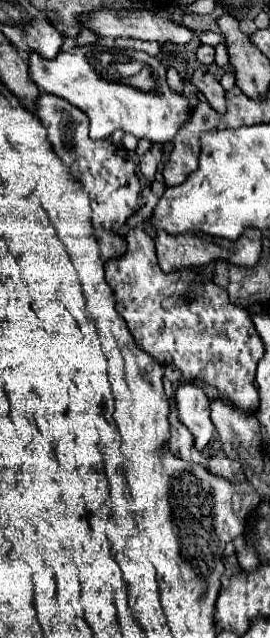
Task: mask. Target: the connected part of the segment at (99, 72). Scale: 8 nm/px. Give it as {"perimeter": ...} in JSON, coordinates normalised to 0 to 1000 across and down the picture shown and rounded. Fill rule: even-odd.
{"perimeter":[[[370,63],[356,72],[281,72],[252,82],[215,82],[215,91],[141,91],[141,85],[104,88],[111,100],[111,122],[133,129],[133,135],[178,147],[200,147],[215,154],[237,154],[289,166],[326,185],[333,185],[333,216],[370,219],[400,216],[422,204],[481,207],[511,216],[548,216],[563,223],[622,223],[652,213],[674,191],[704,185],[704,160],[637,141],[622,141],[607,129],[607,103],[585,91],[556,91],[533,82],[481,82],[481,78],[437,78],[422,72],[422,63]],[[504,94],[533,103],[556,103],[578,119],[578,138],[556,144],[526,144],[481,132],[400,125],[393,110],[430,110],[422,100]]]}

